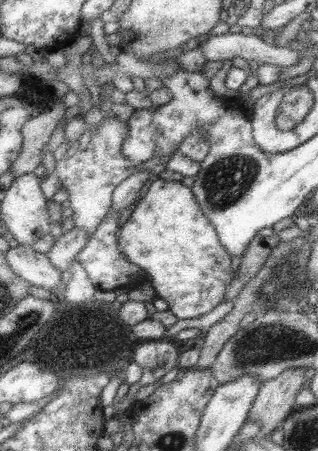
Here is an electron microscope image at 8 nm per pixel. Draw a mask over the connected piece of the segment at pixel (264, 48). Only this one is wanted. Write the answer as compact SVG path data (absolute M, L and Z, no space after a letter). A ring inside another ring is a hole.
M225 33L209 35L207 40L198 44L202 48L205 60L232 60L243 58L254 60L259 65L270 64L290 69L298 62L299 55L289 46L276 47L270 40L259 35Z

